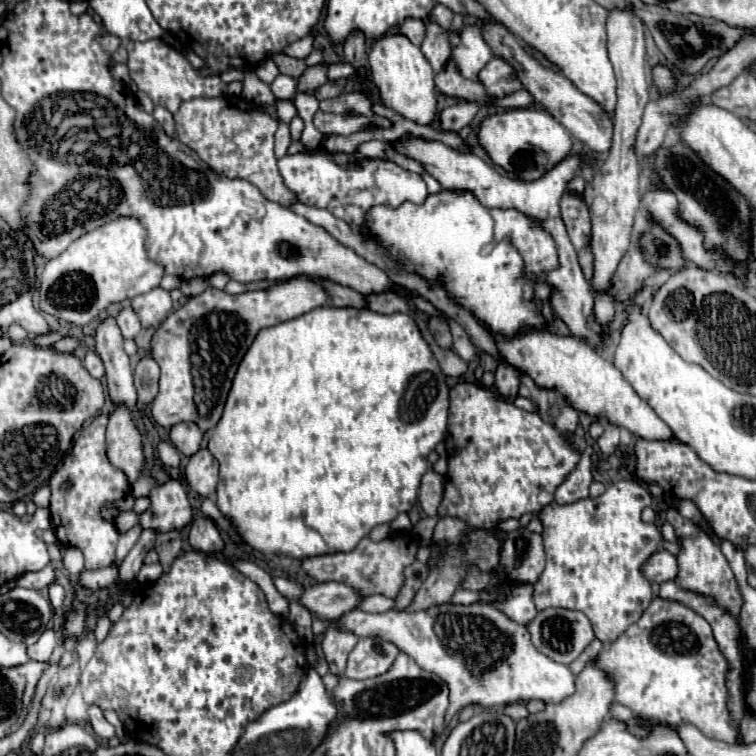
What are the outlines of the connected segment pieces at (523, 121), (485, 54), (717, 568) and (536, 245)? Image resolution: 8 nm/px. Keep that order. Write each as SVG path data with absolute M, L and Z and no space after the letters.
M517 108L485 118L481 122L479 142L497 166L521 180L541 178L553 164L567 158L573 148L571 134L543 108Z
M477 24L463 28L461 44L453 48L453 58L459 66L459 72L469 80L477 80L479 70L493 58L493 52L481 38Z
M669 508L667 522L671 522L675 526L675 532L679 536L679 544L683 548L681 554L677 556L677 560L679 560L679 574L677 574L675 582L681 588L695 590L695 592L701 592L701 594L707 594L707 596L715 598L717 604L721 604L723 608L727 608L729 612L739 616L739 608L741 608L743 600L741 600L739 588L735 584L733 572L731 572L727 560L725 560L723 552L711 542L711 538L707 536L707 532L703 528L699 528L695 522L683 518L675 508Z
M489 210L495 220L495 240L511 238L525 260L527 272L545 274L557 266L553 238L517 210Z

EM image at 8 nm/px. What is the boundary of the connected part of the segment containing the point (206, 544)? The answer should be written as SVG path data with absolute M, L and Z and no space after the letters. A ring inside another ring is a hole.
M207 516L195 518L189 528L189 544L193 550L205 552L205 554L217 554L223 550L221 534L215 526L215 522Z

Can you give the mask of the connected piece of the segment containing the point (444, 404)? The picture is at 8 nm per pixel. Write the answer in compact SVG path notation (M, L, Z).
M315 308L303 316L281 322L273 328L265 328L253 340L235 374L235 388L231 388L225 402L225 412L209 438L209 452L219 460L219 484L217 484L217 506L221 514L231 522L233 530L251 548L263 554L291 556L305 560L309 556L323 556L333 552L351 552L371 528L397 518L397 514L411 510L417 500L421 476L427 470L427 456L435 444L443 440L447 432L447 410L449 410L449 388L445 376L423 340L417 324L407 314L377 314L371 310L357 308Z

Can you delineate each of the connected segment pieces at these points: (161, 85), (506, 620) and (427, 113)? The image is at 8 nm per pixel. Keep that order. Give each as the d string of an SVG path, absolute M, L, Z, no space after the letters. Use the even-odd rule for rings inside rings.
M145 40L145 42L127 42L129 52L129 74L141 92L145 92L153 104L165 106L169 112L177 112L179 104L191 98L213 98L227 92L227 84L219 76L199 76L193 66L167 42L163 40Z
M437 604L429 610L421 612L407 612L407 610L389 610L381 614L371 614L363 610L353 610L345 614L343 618L337 620L337 624L343 630L349 630L357 636L379 636L383 640L393 642L401 652L409 654L423 670L435 672L451 690L449 694L449 710L447 710L447 722L451 716L455 716L461 708L479 704L479 706L501 706L501 704L511 704L511 702L527 702L531 698L543 700L543 702L561 702L569 694L575 692L573 684L573 674L565 664L557 664L545 654L537 652L535 646L531 644L531 636L525 626L513 622L509 616L505 616L499 608L491 604L471 604L471 606L461 606L461 604Z
M385 36L375 42L369 52L371 82L377 86L381 100L387 108L401 114L417 124L431 124L437 120L437 94L435 94L435 72L429 68L423 52L413 46L405 36Z

